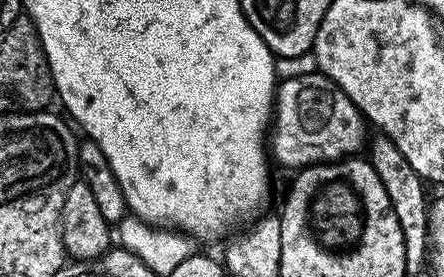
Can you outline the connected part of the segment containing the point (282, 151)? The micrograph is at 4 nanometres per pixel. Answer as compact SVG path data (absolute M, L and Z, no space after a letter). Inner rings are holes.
M314 74L295 75L278 84L269 128L269 155L283 167L302 169L314 163L355 157L368 142L368 124L351 98L329 76Z

